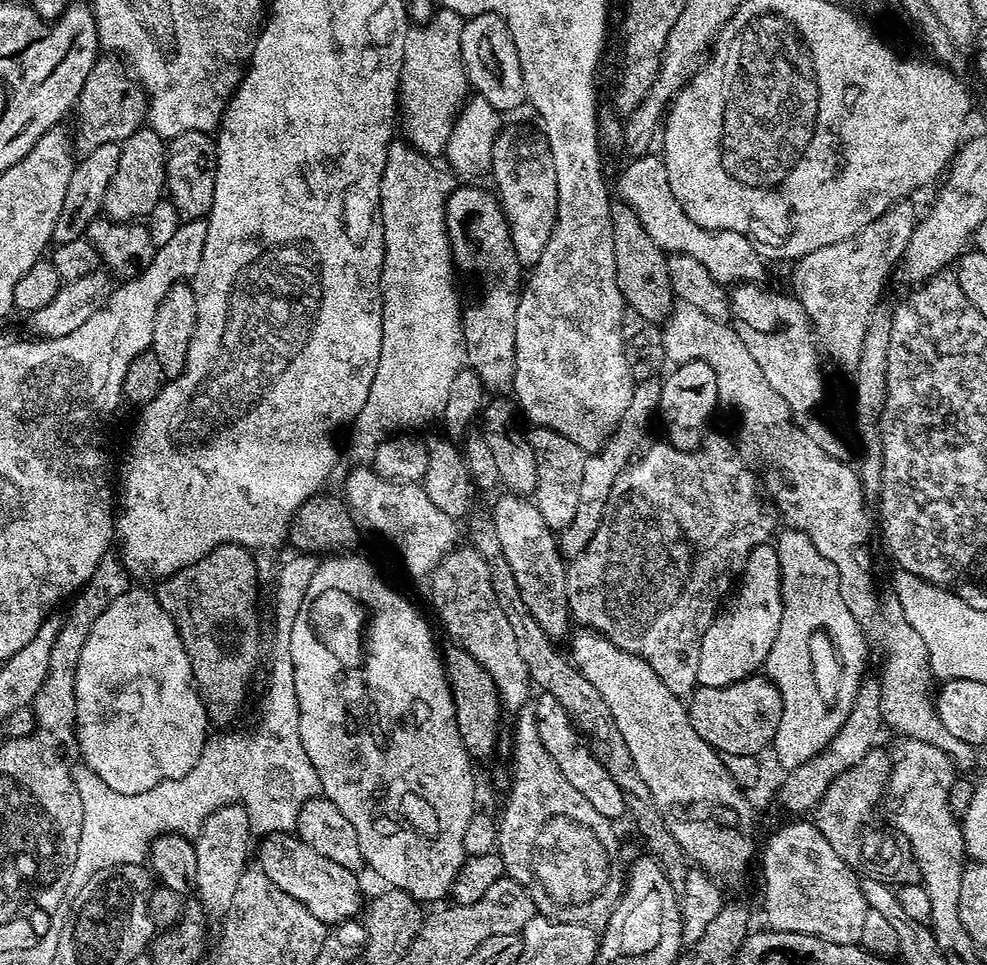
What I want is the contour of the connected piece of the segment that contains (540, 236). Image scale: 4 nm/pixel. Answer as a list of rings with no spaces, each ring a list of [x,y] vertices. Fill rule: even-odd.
[[[505,127],[493,148],[490,176],[496,179],[495,195],[510,230],[512,245],[521,265],[531,266],[542,258],[556,226],[558,177],[554,171],[554,154],[539,131]]]

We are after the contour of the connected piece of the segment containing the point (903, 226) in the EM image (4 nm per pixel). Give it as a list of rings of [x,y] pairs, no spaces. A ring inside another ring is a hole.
[[[908,202],[894,204],[874,218],[874,222],[850,234],[850,238],[821,244],[818,250],[795,261],[791,295],[804,307],[804,315],[808,317],[823,351],[828,351],[834,359],[854,362],[858,358],[870,310],[881,299],[880,291],[900,262],[917,221],[918,213]]]

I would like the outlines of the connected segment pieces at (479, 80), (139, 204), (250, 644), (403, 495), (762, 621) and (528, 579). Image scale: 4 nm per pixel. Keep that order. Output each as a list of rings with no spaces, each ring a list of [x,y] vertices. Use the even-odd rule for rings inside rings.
[[[488,13],[471,17],[458,37],[461,57],[471,89],[501,114],[507,114],[527,103],[522,64],[515,47],[513,35],[500,16]]]
[[[147,126],[124,140],[120,144],[118,170],[115,171],[114,178],[110,180],[110,186],[106,190],[103,215],[118,224],[131,224],[143,221],[145,219],[143,216],[151,217],[160,204],[160,196],[162,200],[166,192],[164,187],[165,159],[166,141]]]
[[[221,544],[213,552],[207,552],[201,560],[191,564],[188,568],[183,568],[181,572],[175,572],[173,576],[167,577],[155,585],[154,595],[156,600],[170,614],[178,634],[182,638],[182,646],[192,663],[192,682],[196,686],[196,692],[202,698],[202,706],[208,711],[209,721],[220,728],[227,724],[232,724],[240,716],[240,711],[244,708],[244,703],[248,700],[248,683],[252,680],[252,674],[256,670],[256,651],[260,648],[260,612],[256,609],[256,564],[252,561],[253,553],[247,548],[241,548],[236,544]]]
[[[371,467],[355,468],[342,481],[347,511],[353,512],[355,523],[365,524],[396,547],[404,568],[412,576],[431,577],[444,557],[455,551],[458,541],[457,523],[438,510],[420,484],[398,485],[376,476]]]
[[[771,543],[762,544],[752,551],[738,577],[738,587],[734,595],[702,638],[698,654],[699,687],[704,690],[728,688],[731,684],[737,684],[740,680],[747,680],[753,674],[759,673],[774,646],[782,608],[779,554]]]
[[[516,500],[520,502],[498,502],[495,504],[490,519],[496,530],[496,536],[500,543],[501,554],[508,561],[522,602],[528,608],[528,612],[538,622],[540,628],[546,633],[547,637],[554,642],[565,636],[569,624],[572,624],[572,617],[567,604],[567,569],[564,561],[562,562],[560,550],[553,533],[545,526],[536,515],[535,505],[528,500]]]

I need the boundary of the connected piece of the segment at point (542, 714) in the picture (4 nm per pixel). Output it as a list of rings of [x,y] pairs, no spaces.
[[[540,698],[542,700],[534,704],[536,713],[538,737],[540,737],[542,746],[549,752],[550,758],[556,764],[557,770],[566,782],[570,782],[570,786],[574,786],[574,790],[578,792],[591,804],[601,819],[607,822],[616,822],[621,815],[625,815],[625,793],[620,791],[610,778],[610,774],[606,772],[602,765],[593,756],[593,753],[587,748],[584,749],[580,745],[581,735],[572,723],[567,710],[565,710],[558,701],[551,698]]]

